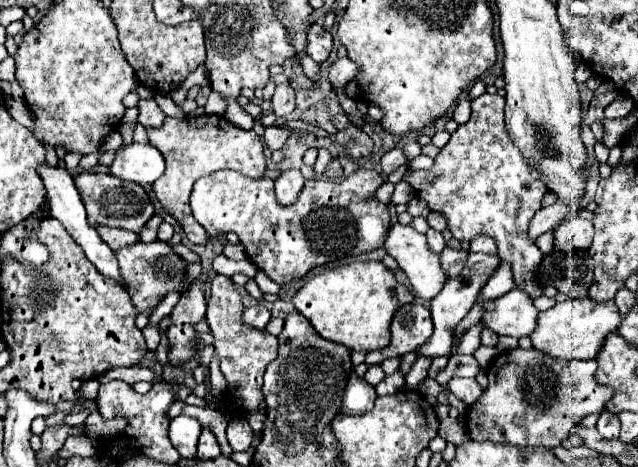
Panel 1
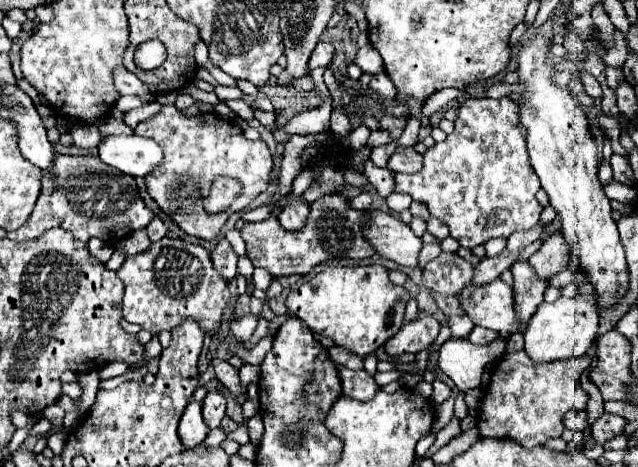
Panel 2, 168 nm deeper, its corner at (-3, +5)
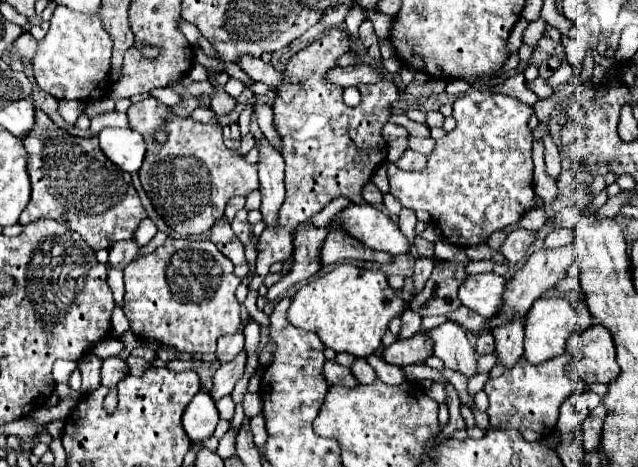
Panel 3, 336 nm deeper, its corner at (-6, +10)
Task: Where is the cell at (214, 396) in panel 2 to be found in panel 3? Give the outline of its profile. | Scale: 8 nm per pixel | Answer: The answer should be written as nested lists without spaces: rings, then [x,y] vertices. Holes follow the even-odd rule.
[[[240,352],[234,360],[222,364],[216,372],[214,372],[214,388],[210,390],[210,396],[214,400],[220,400],[224,396],[230,396],[234,390],[234,384],[240,380],[240,376],[244,374],[244,366],[246,366],[246,354]]]

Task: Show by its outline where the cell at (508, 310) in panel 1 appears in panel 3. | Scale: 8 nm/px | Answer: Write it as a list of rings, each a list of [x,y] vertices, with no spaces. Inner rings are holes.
[[[494,272],[472,274],[460,286],[458,298],[460,298],[462,306],[466,306],[472,312],[490,320],[490,318],[498,316],[502,310],[504,288],[506,288],[504,276],[498,276]]]

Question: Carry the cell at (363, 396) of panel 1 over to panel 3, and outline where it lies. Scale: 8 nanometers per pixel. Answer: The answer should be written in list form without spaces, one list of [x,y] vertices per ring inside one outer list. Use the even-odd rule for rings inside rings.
[[[328,360],[322,372],[326,374],[326,380],[328,380],[330,384],[342,384],[342,386],[348,386],[348,388],[356,388],[356,386],[360,384],[360,382],[354,378],[352,370],[346,368],[346,366],[340,366],[336,360]]]

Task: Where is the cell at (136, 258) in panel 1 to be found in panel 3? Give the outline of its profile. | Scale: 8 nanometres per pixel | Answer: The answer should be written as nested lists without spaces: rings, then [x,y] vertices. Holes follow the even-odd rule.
[[[168,238],[152,254],[134,258],[124,268],[124,314],[130,320],[132,332],[142,340],[164,340],[166,344],[176,346],[178,350],[190,354],[216,352],[216,340],[222,334],[234,334],[242,326],[240,302],[234,292],[240,284],[240,278],[234,274],[234,264],[212,244],[212,242],[194,242],[184,238]]]

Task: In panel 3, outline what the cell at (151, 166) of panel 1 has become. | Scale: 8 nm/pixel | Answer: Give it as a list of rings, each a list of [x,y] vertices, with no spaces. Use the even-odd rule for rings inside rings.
[[[106,128],[98,134],[102,152],[126,172],[138,172],[144,156],[146,156],[146,142],[144,136],[126,128]]]

